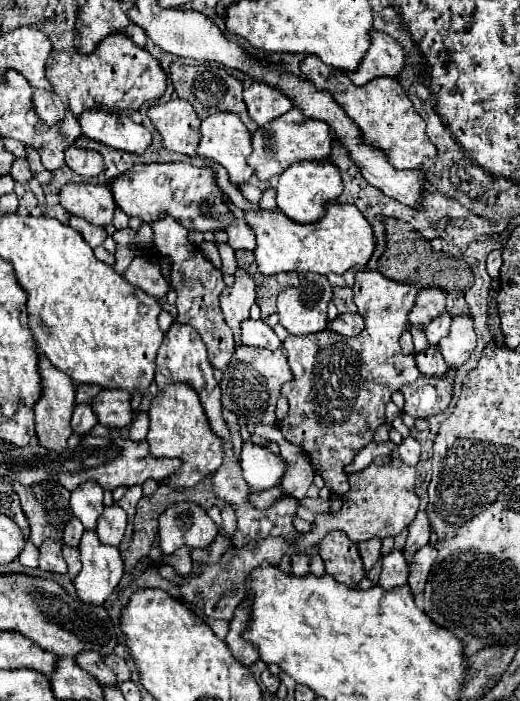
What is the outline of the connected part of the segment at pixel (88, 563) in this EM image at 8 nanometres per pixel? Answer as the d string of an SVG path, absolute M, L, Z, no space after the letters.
M85 531L83 537L81 537L81 543L79 543L79 551L81 551L83 569L81 569L81 573L73 579L75 589L77 589L77 595L79 595L79 599L85 601L85 603L103 605L105 599L117 589L117 585L119 585L119 581L121 581L121 577L123 577L123 561L121 561L119 549L101 543L101 541L97 539L97 531Z

